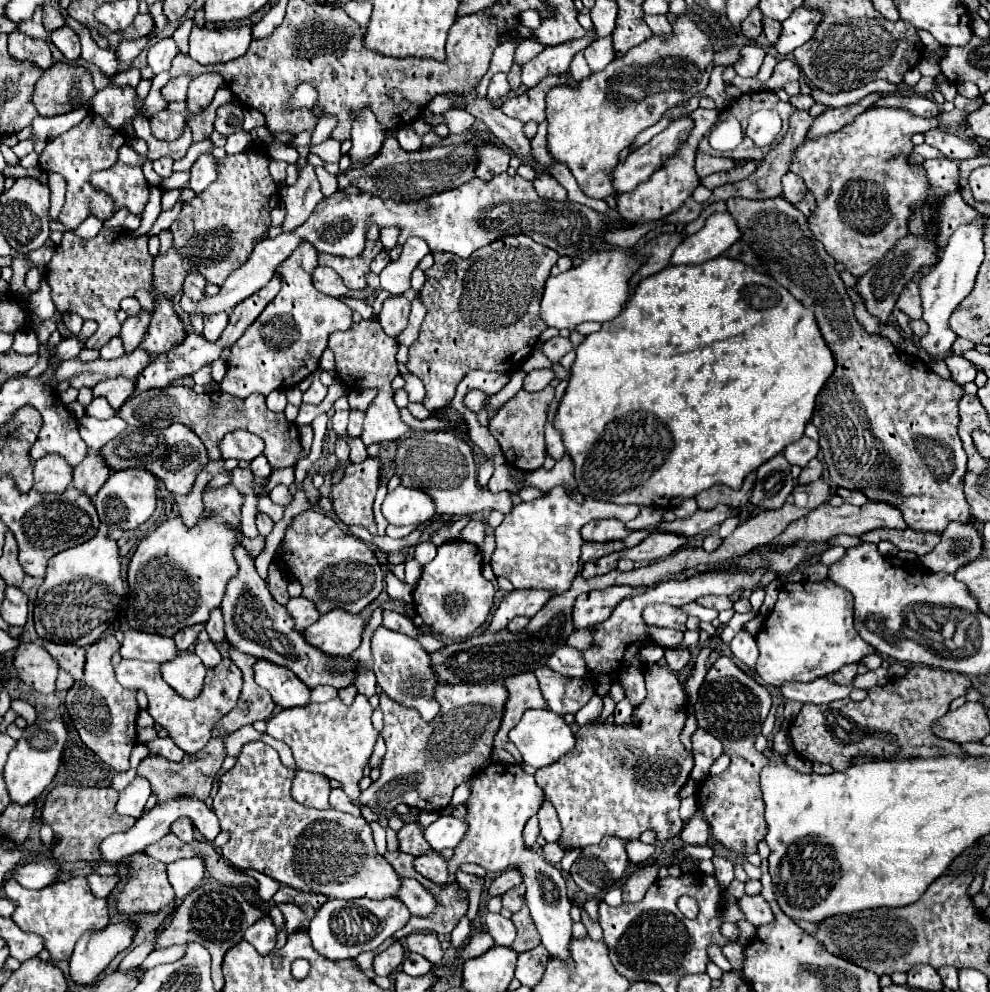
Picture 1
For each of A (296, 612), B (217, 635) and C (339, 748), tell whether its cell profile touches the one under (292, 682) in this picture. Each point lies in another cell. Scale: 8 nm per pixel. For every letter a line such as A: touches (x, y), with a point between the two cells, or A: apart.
A: apart
B: apart
C: touches (293, 707)

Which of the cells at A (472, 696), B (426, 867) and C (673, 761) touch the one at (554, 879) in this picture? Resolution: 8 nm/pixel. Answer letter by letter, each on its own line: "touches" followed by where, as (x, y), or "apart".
A: touches (480, 770)
B: touches (448, 871)
C: touches (539, 786)

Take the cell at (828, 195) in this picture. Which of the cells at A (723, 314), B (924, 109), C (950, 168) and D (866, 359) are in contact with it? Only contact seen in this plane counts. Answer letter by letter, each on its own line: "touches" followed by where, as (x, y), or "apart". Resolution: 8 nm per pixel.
A: apart
B: touches (908, 111)
C: touches (929, 183)
D: touches (819, 240)

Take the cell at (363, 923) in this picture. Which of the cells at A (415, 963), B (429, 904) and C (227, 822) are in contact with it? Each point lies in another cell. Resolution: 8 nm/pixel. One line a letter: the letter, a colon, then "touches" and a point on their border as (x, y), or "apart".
A: apart
B: touches (405, 905)
C: touches (343, 898)

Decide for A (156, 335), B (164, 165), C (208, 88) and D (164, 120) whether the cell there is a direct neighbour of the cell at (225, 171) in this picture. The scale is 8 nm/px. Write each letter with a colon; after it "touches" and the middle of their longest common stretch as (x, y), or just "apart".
A: touches (164, 294)
B: apart
C: apart
D: apart

